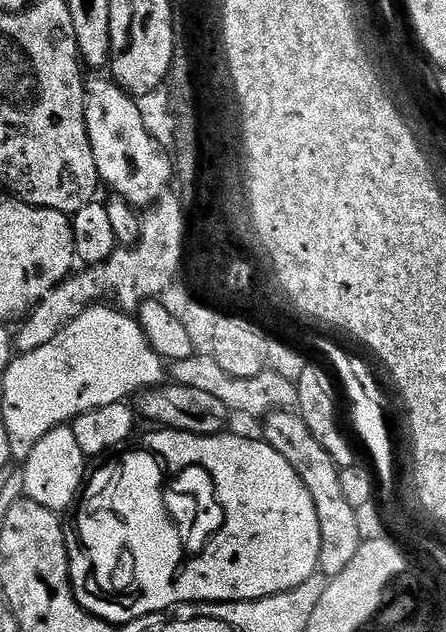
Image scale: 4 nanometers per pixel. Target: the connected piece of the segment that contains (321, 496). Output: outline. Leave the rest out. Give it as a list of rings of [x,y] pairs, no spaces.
[[[301,425],[299,432],[304,440],[304,446],[308,450],[313,450],[314,453],[320,457],[320,466],[324,471],[320,474],[320,479],[316,480],[312,478],[312,474],[308,470],[312,470],[316,466],[316,462],[312,458],[308,458],[305,462],[300,463],[296,459],[296,446],[292,442],[286,442],[286,438],[282,434],[276,435],[271,438],[271,445],[275,446],[280,454],[286,456],[291,466],[296,468],[299,472],[300,478],[307,484],[308,491],[311,494],[311,499],[314,500],[315,512],[318,515],[319,535],[321,537],[321,547],[319,549],[319,573],[326,578],[331,579],[340,574],[346,566],[348,566],[350,560],[354,558],[356,552],[359,550],[360,545],[363,543],[364,536],[360,530],[360,524],[358,522],[358,512],[353,509],[344,494],[340,486],[337,484],[337,477],[339,475],[339,469],[330,456],[320,447],[318,442],[312,438],[309,434],[309,430],[306,426]]]

